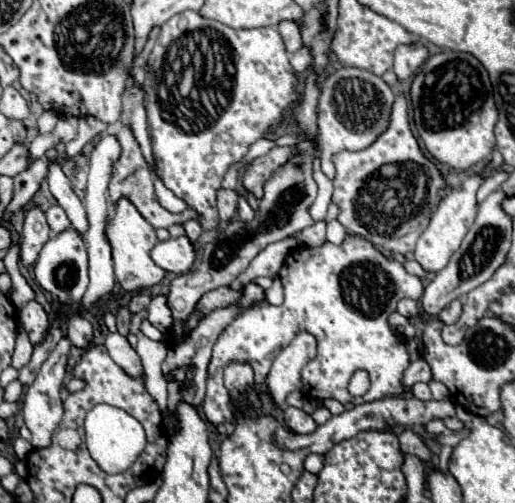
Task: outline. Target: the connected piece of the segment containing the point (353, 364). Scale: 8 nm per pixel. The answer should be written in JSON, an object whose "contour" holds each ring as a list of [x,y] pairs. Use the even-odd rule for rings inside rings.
{"contour":[[[345,235],[341,245],[325,241],[319,247],[299,247],[289,253],[279,277],[285,289],[285,303],[281,307],[263,303],[253,305],[241,311],[241,315],[219,335],[209,363],[207,395],[203,401],[207,421],[217,425],[233,421],[235,417],[229,393],[223,385],[223,369],[227,363],[251,363],[255,369],[255,385],[259,389],[273,359],[301,329],[317,337],[317,357],[305,365],[305,375],[301,375],[305,397],[361,405],[373,399],[407,393],[403,373],[409,367],[409,355],[405,343],[389,327],[389,315],[397,311],[401,299],[421,299],[423,281],[417,275],[407,273],[401,263],[387,259],[365,237]],[[357,369],[365,369],[371,377],[371,389],[363,397],[353,397],[347,391],[347,383]]]}

